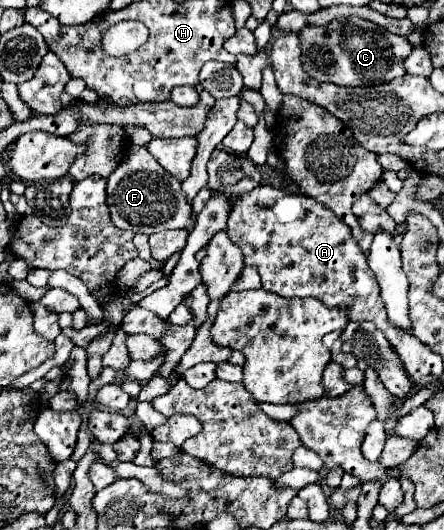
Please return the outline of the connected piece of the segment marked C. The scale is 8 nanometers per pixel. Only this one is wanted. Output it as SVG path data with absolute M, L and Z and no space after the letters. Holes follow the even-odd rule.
M347 19L347 25L333 21L325 27L307 25L299 31L301 41L301 63L303 69L317 81L335 83L339 87L369 87L393 81L395 77L405 75L405 59L413 51L411 43L405 37L389 33L387 29L365 21L365 19ZM343 33L347 41L343 39Z

